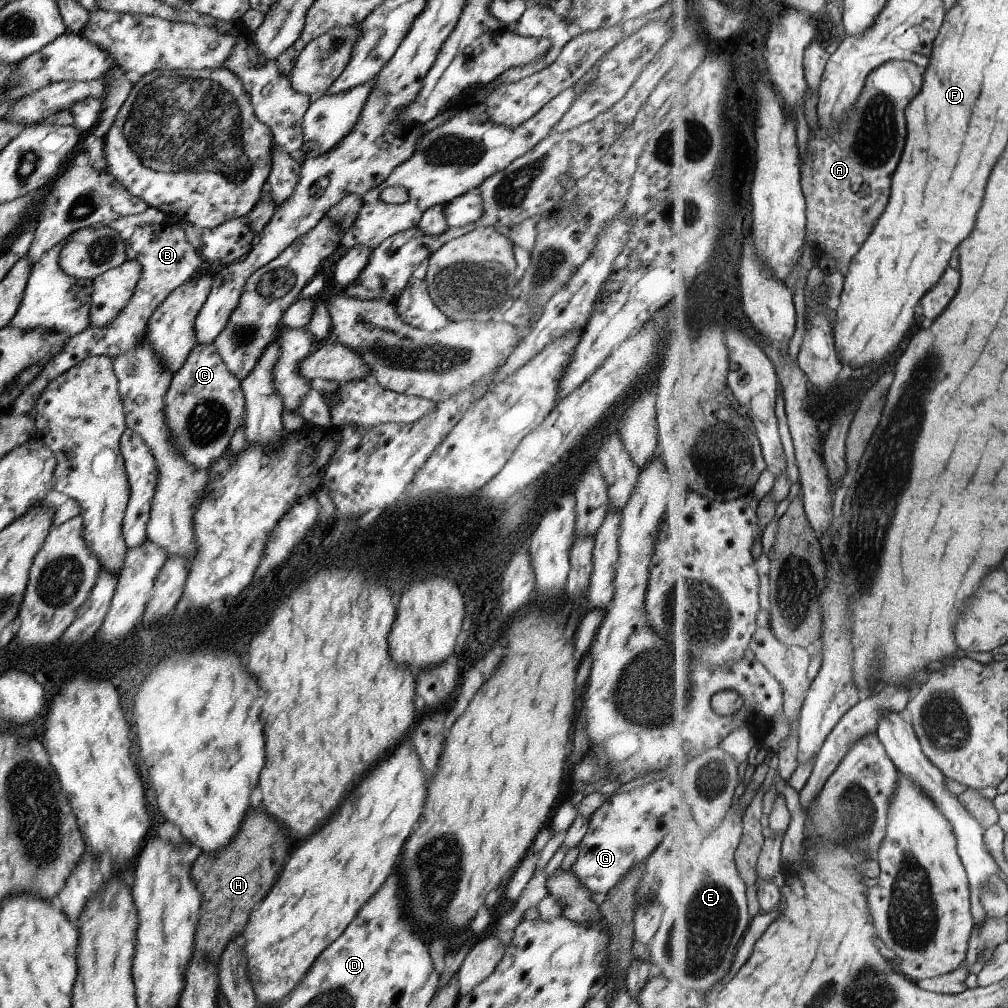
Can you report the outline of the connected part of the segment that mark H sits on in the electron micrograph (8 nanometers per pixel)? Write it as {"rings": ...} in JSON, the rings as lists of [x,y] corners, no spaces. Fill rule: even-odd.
{"rings":[[[247,810],[232,839],[218,851],[199,852],[192,862],[190,877],[201,895],[200,923],[194,936],[193,955],[205,954],[205,960],[217,960],[223,946],[244,929],[253,904],[269,892],[282,870],[289,850],[289,840],[281,826],[265,812]],[[287,842],[287,844],[285,844]],[[203,918],[209,930],[203,932]],[[221,920],[221,922],[219,922]]]}

